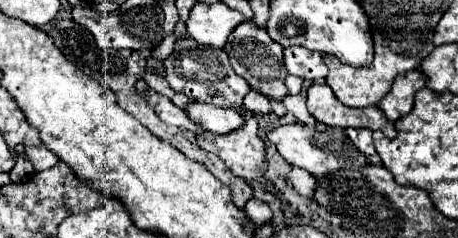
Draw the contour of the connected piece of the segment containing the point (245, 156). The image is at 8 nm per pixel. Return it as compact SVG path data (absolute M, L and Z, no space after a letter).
M241 108L245 116L245 126L233 130L231 134L199 134L197 142L205 152L219 156L225 166L241 180L255 182L267 172L267 152L265 142L257 134L257 118Z

